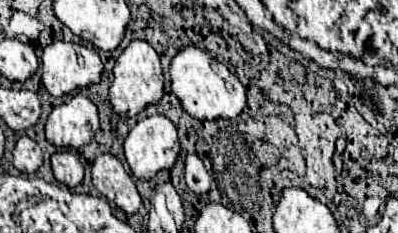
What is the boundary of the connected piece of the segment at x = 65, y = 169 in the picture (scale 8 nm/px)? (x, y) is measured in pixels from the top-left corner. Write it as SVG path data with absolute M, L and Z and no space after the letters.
M57 151L51 155L51 167L57 181L77 187L83 181L83 165L71 151Z

